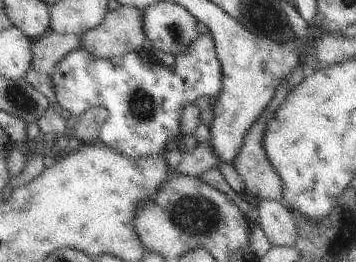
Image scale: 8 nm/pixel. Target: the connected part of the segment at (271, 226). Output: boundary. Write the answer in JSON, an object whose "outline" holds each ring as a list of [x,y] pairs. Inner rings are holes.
{"outline":[[[258,200],[257,212],[259,212],[259,225],[272,246],[294,246],[298,239],[296,220],[282,201]]]}

